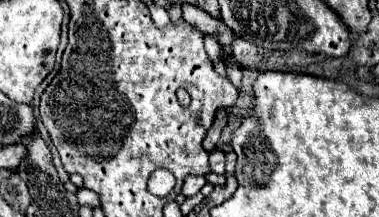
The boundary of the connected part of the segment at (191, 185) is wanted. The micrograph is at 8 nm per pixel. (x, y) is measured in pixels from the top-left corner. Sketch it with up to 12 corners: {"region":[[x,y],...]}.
{"region":[[188,175],[182,193],[190,197],[206,184],[202,176]]}

